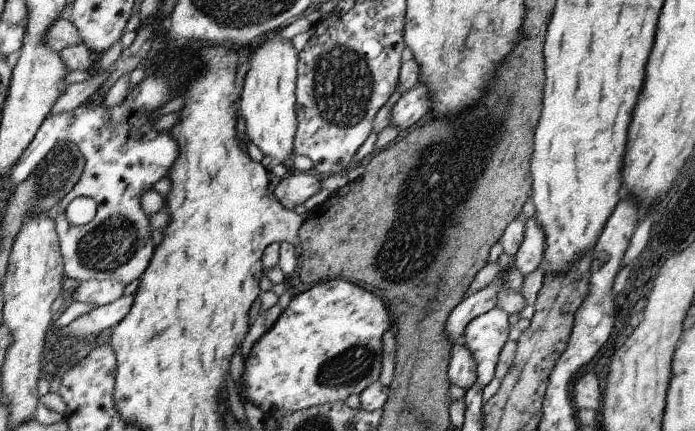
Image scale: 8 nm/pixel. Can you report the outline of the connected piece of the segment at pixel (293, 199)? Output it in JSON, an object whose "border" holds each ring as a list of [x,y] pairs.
{"border":[[[312,170],[291,171],[276,186],[274,194],[277,194],[282,206],[293,210],[298,205],[304,205],[308,198],[321,189],[320,180],[322,179]]]}

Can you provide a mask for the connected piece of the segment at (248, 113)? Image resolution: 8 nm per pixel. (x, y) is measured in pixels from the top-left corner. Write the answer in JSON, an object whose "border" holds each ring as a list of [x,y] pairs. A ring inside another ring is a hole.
{"border":[[[279,37],[267,39],[257,46],[242,79],[241,113],[245,120],[249,146],[257,156],[272,157],[276,163],[293,159],[293,140],[298,128],[296,120],[296,64],[300,64],[296,47],[291,40]]]}

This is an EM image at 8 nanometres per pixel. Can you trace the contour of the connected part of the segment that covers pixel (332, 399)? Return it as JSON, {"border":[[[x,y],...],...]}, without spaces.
{"border":[[[338,278],[316,284],[309,290],[291,298],[290,303],[280,313],[278,320],[272,325],[272,328],[267,330],[266,334],[263,334],[257,343],[254,343],[252,351],[247,354],[247,359],[244,360],[245,369],[243,373],[243,393],[245,400],[255,404],[264,414],[272,410],[272,408],[296,412],[316,405],[336,404],[337,401],[345,401],[350,394],[359,395],[366,387],[379,380],[383,357],[381,338],[386,332],[386,328],[388,328],[388,312],[386,312],[382,300],[378,296],[374,296],[372,292],[366,292],[366,290],[362,290],[362,288],[358,288],[358,286],[350,284],[350,282],[338,280]]]}

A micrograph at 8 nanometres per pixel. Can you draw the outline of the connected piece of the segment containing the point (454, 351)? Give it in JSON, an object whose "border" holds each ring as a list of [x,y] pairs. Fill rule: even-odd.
{"border":[[[466,343],[452,344],[447,375],[451,384],[468,390],[476,380],[476,361]]]}

